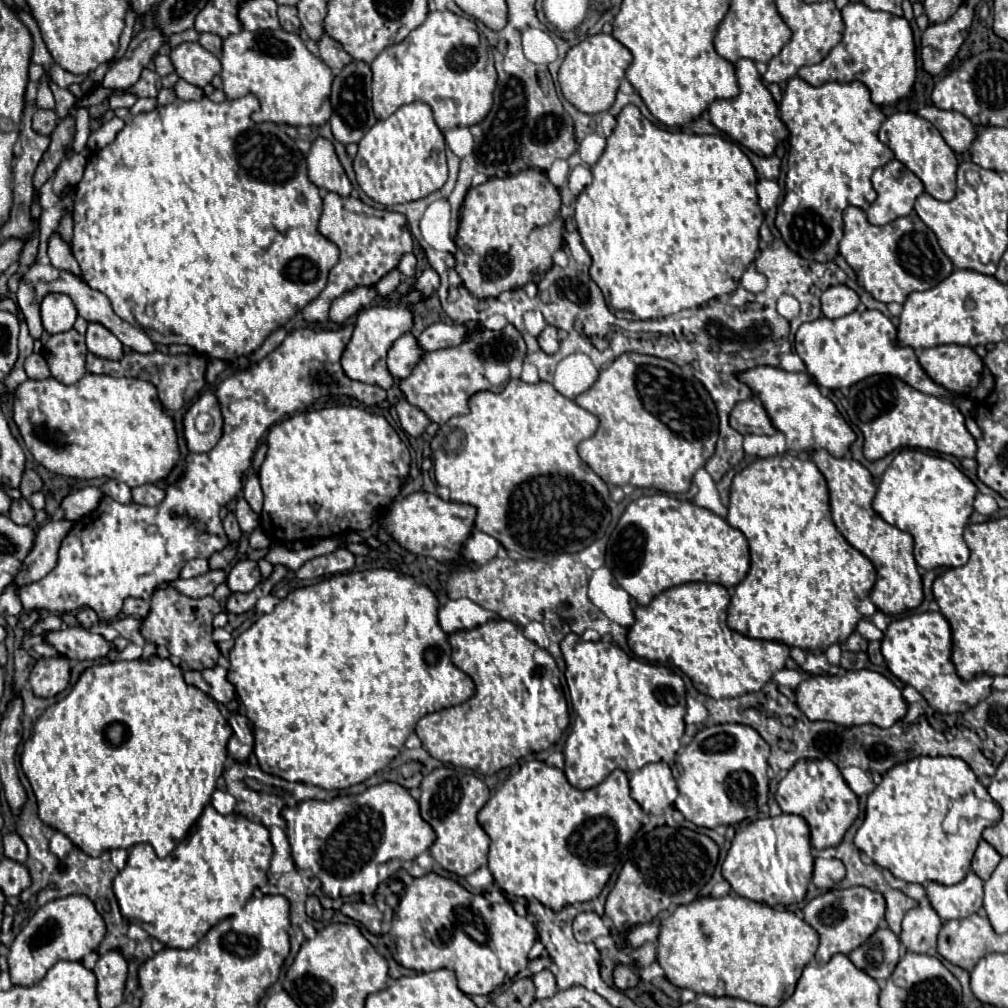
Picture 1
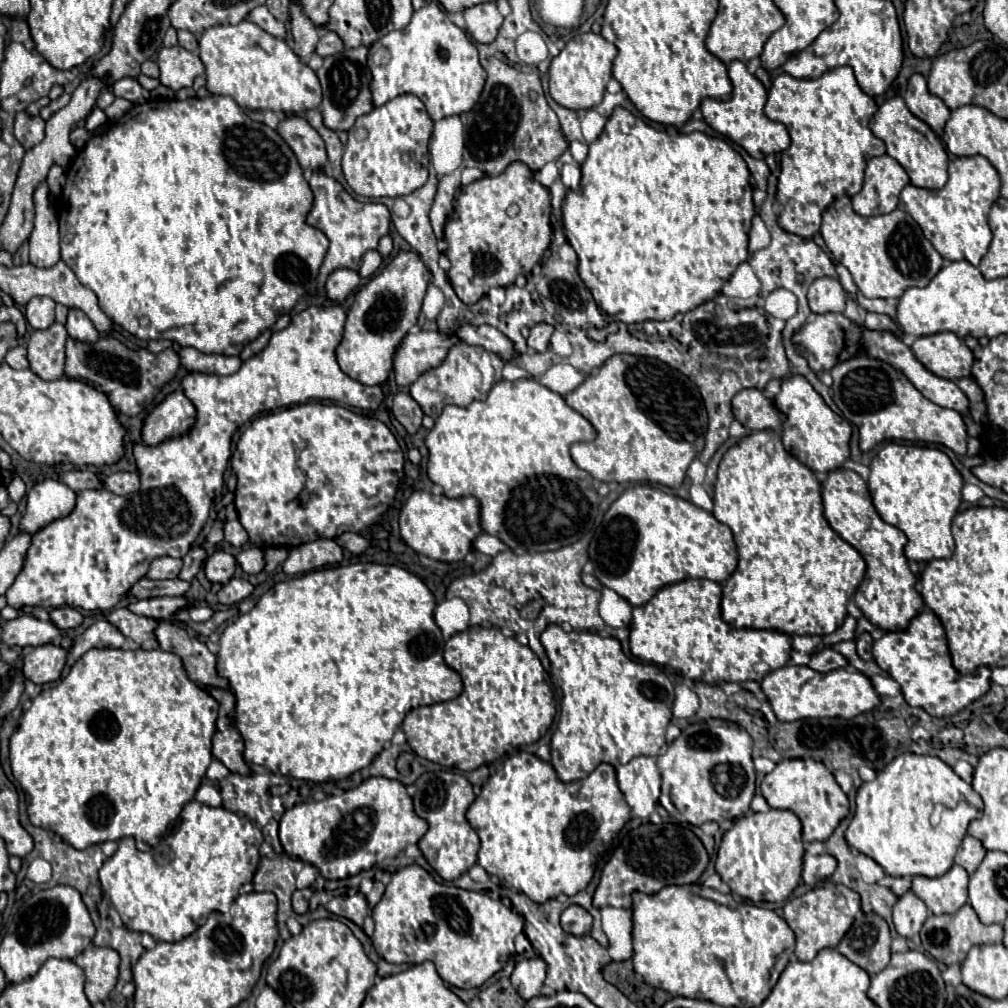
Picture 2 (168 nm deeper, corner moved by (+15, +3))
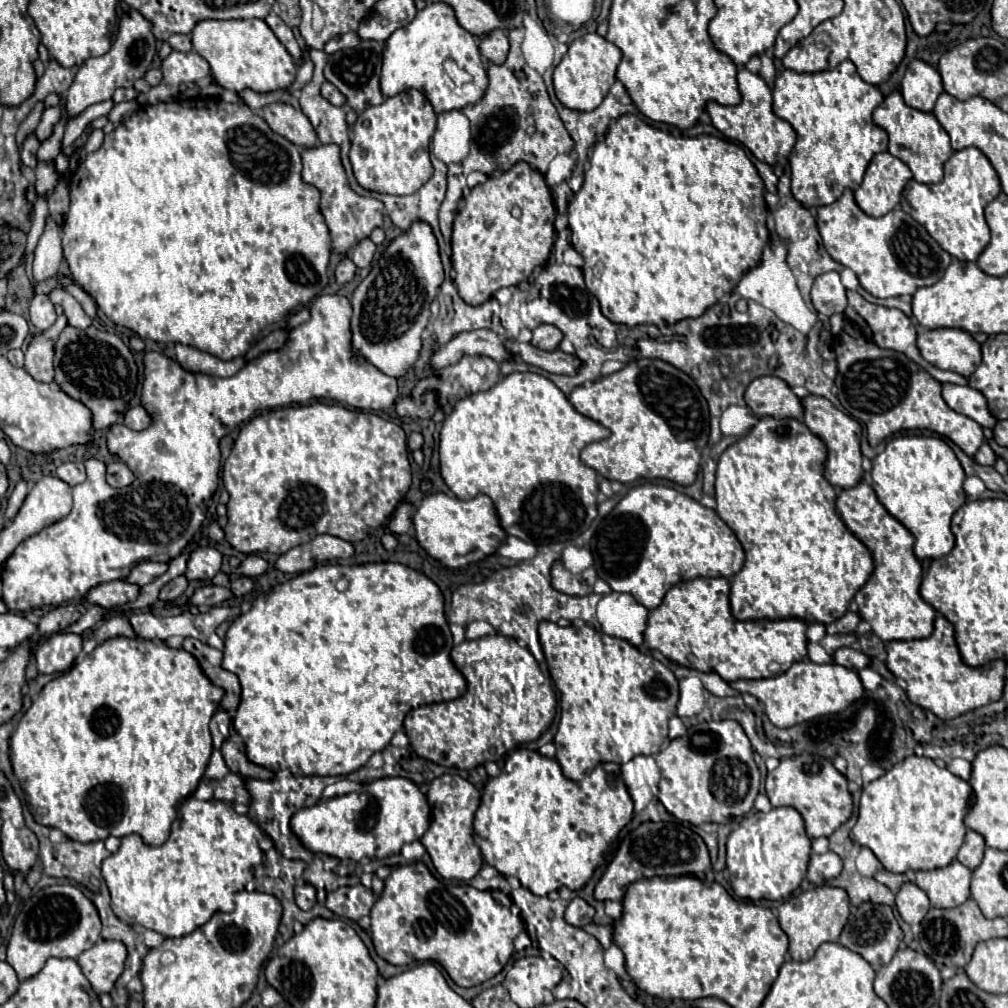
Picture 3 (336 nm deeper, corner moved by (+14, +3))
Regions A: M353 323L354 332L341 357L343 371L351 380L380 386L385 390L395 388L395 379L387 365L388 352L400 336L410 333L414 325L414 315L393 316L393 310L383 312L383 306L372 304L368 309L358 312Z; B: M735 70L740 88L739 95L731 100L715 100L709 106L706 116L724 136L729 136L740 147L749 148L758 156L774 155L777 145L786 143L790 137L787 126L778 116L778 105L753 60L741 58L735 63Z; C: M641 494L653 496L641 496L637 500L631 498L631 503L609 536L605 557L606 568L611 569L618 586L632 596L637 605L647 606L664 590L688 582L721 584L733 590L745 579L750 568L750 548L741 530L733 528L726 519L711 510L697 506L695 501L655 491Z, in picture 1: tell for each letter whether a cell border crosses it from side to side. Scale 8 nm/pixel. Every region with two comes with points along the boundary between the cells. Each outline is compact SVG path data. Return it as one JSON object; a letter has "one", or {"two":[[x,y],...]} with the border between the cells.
{"A":"one","B":"one","C":"one"}

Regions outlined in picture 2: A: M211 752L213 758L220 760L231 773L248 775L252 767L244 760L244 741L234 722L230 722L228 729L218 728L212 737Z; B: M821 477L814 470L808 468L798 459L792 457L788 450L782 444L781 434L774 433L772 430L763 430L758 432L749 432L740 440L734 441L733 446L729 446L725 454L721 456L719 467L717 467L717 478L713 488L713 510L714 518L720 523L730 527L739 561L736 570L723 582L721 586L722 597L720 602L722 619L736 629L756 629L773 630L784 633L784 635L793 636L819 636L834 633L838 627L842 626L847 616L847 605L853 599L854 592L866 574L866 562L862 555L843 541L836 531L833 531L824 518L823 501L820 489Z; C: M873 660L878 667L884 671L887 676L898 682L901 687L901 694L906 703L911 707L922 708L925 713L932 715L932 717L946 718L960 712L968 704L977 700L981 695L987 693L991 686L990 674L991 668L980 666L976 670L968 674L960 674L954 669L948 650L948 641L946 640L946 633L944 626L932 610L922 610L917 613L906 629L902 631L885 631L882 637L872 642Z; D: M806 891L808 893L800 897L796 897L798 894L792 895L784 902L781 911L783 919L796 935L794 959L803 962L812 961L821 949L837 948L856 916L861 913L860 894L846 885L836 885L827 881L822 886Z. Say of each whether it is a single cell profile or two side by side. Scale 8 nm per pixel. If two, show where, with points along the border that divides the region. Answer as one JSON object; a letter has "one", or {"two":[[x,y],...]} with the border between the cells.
{"A":"one","B":"one","C":"one","D":"one"}

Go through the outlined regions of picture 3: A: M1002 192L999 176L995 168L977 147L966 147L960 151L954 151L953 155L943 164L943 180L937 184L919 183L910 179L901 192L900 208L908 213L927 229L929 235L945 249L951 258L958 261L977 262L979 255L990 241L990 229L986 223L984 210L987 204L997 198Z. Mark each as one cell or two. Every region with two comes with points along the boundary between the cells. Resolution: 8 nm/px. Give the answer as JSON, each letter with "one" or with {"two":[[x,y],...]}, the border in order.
{"A":"one"}

